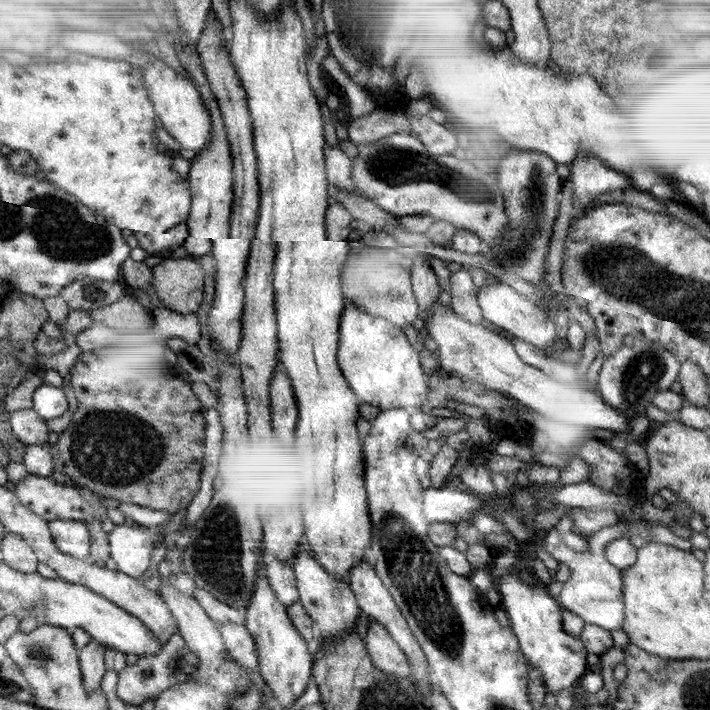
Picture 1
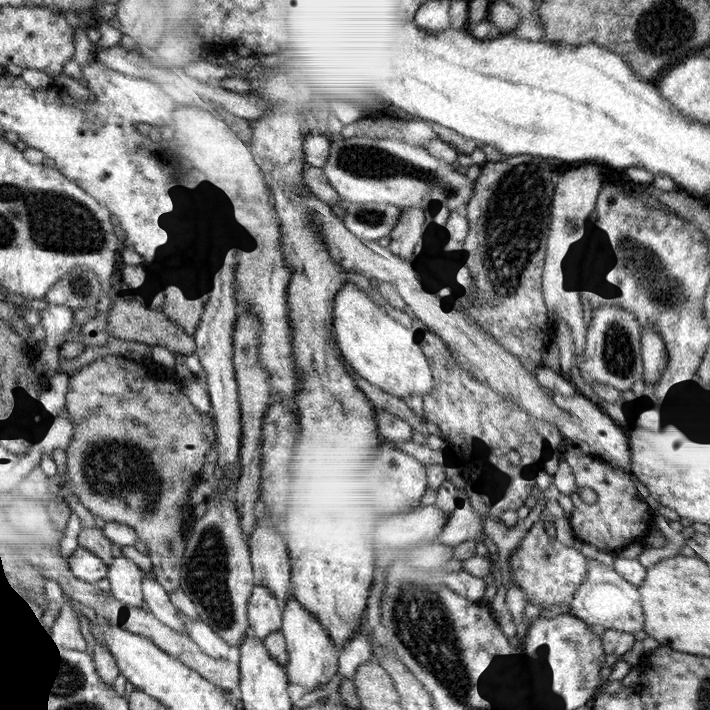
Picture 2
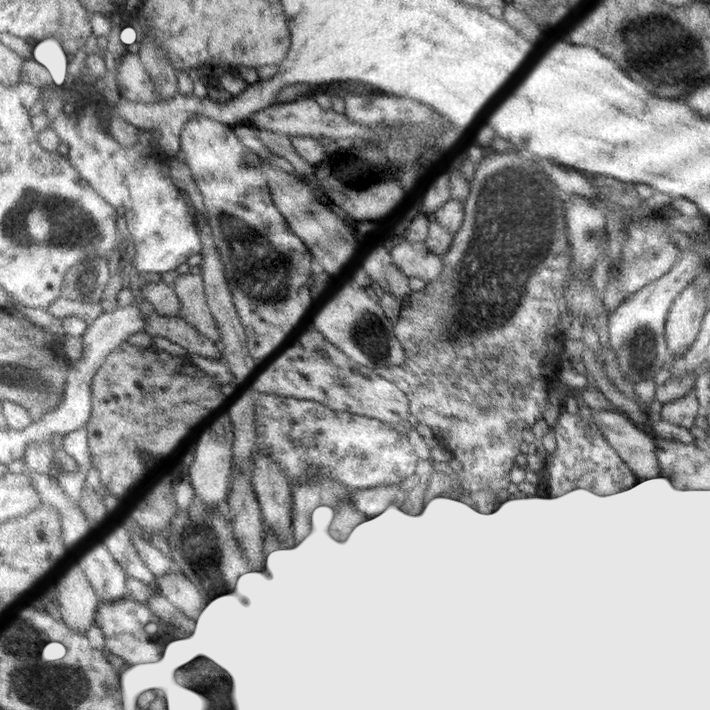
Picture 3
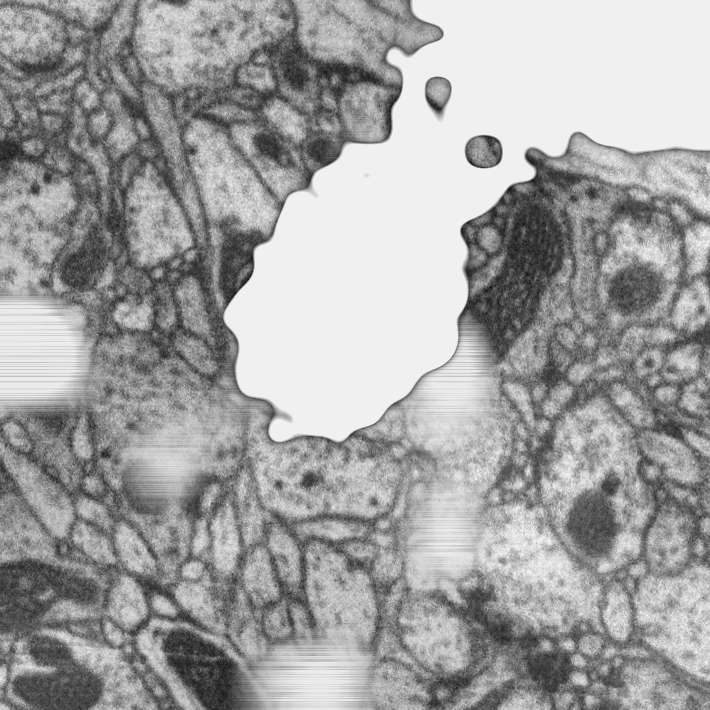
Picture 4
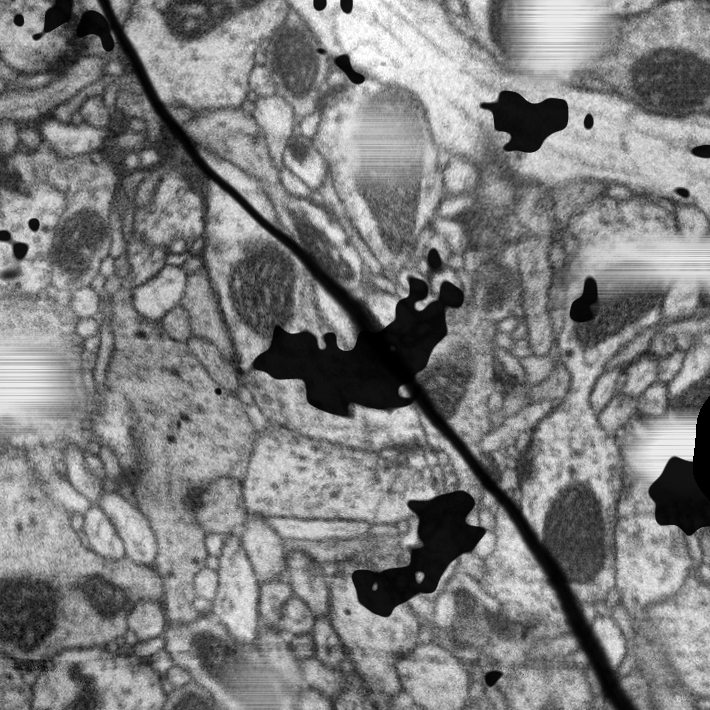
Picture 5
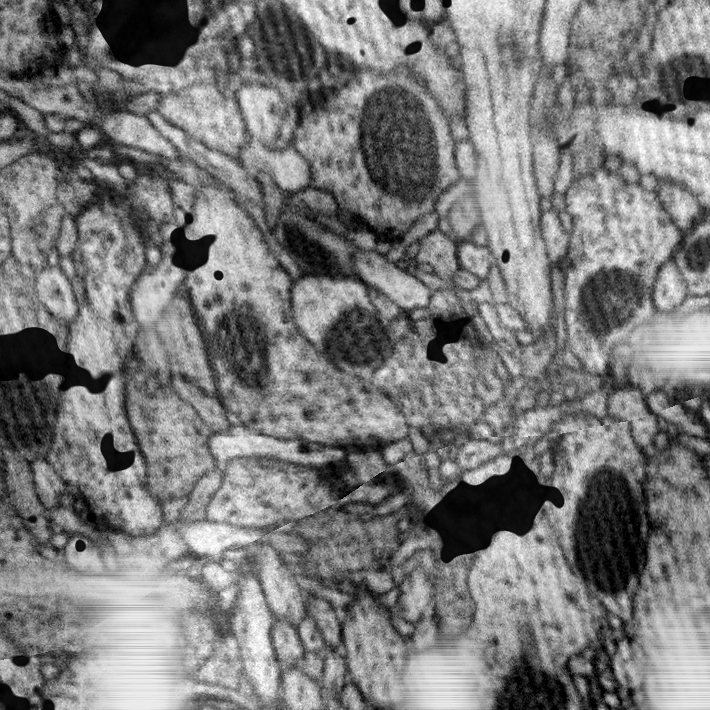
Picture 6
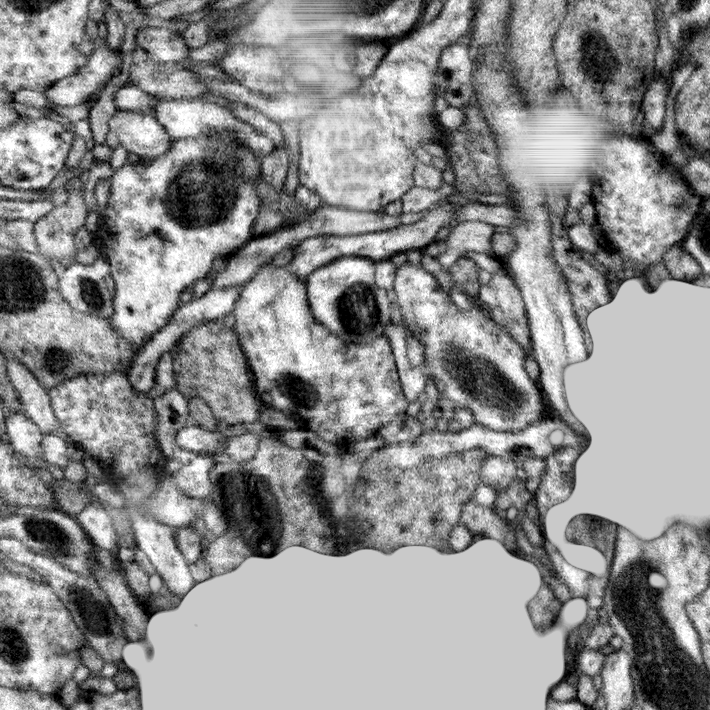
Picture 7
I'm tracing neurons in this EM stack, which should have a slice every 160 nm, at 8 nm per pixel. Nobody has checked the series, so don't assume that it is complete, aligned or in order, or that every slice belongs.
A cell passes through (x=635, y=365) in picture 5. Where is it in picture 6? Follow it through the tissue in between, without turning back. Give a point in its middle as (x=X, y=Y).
(x=631, y=406)

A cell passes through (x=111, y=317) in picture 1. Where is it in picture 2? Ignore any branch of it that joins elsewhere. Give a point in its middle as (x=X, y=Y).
(x=132, y=320)

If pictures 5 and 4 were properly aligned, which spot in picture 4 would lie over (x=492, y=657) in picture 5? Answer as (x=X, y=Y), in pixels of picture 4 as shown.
(x=458, y=677)

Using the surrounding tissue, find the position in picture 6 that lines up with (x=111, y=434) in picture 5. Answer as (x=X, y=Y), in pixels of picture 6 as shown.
(x=92, y=470)

